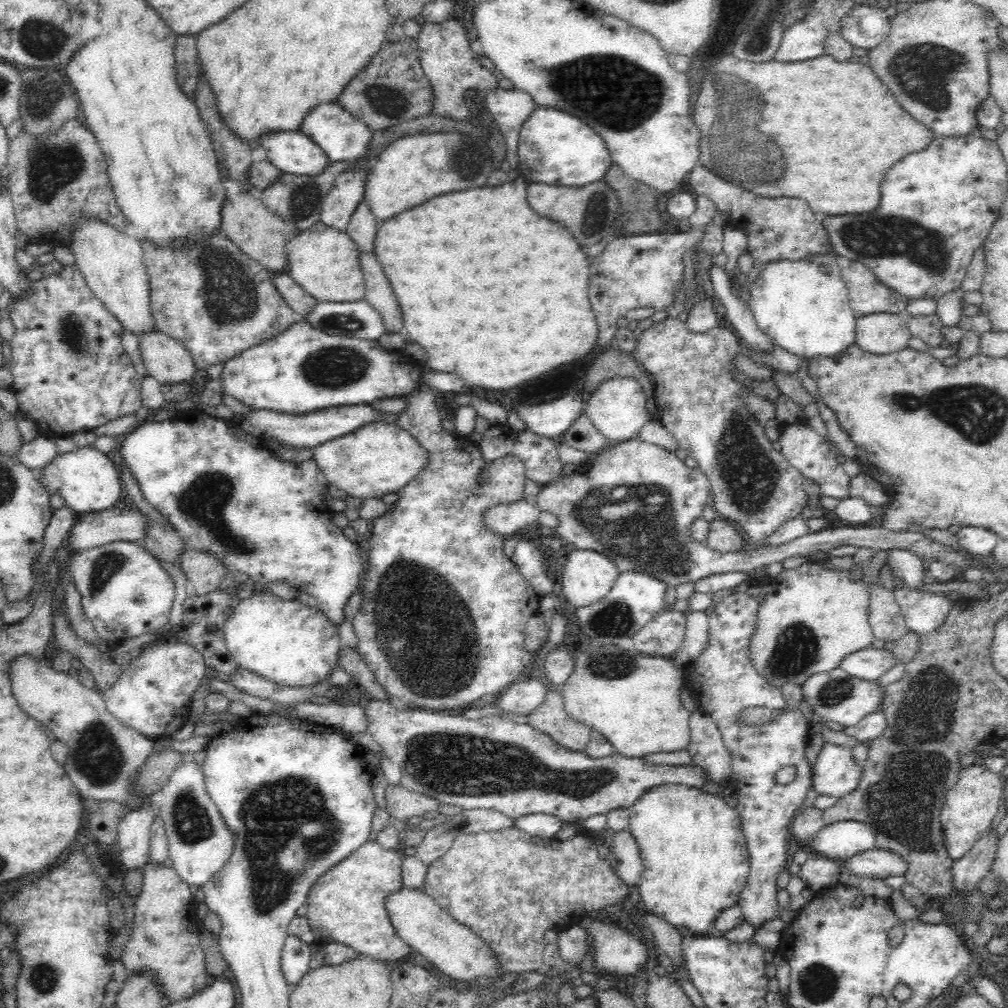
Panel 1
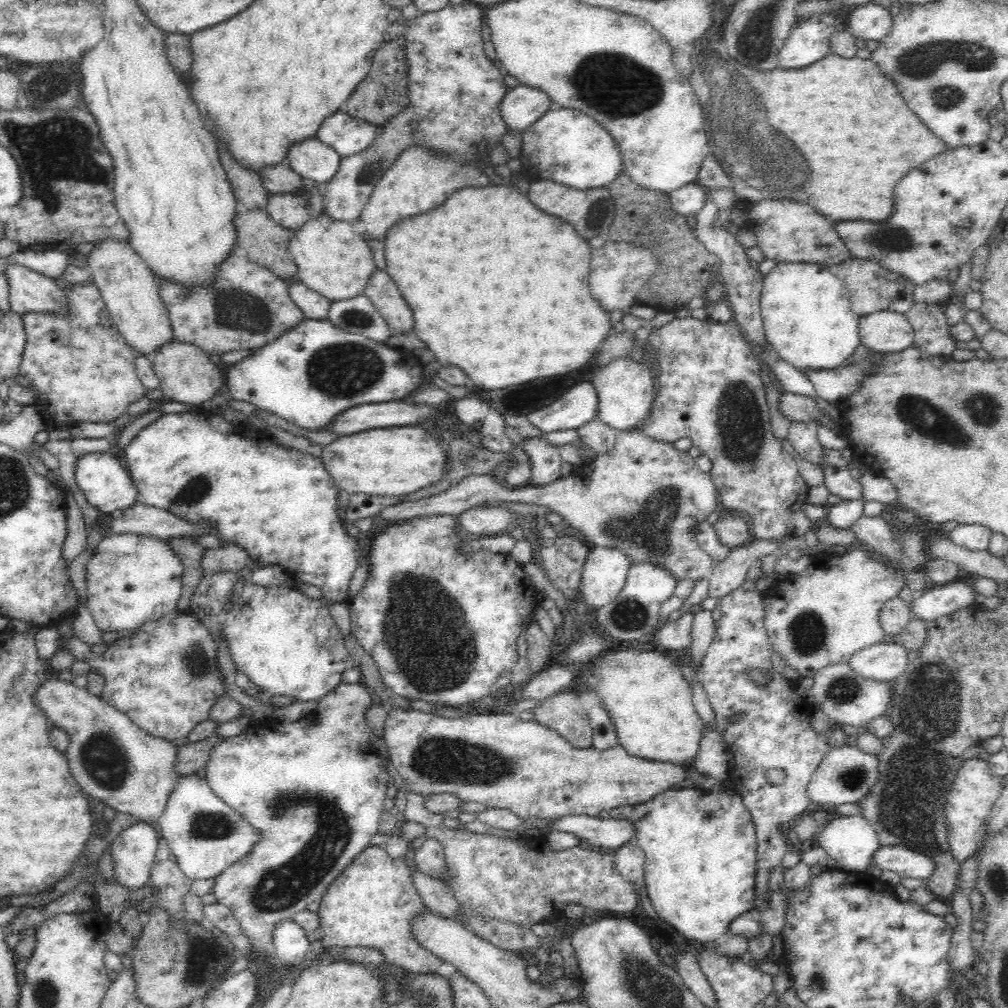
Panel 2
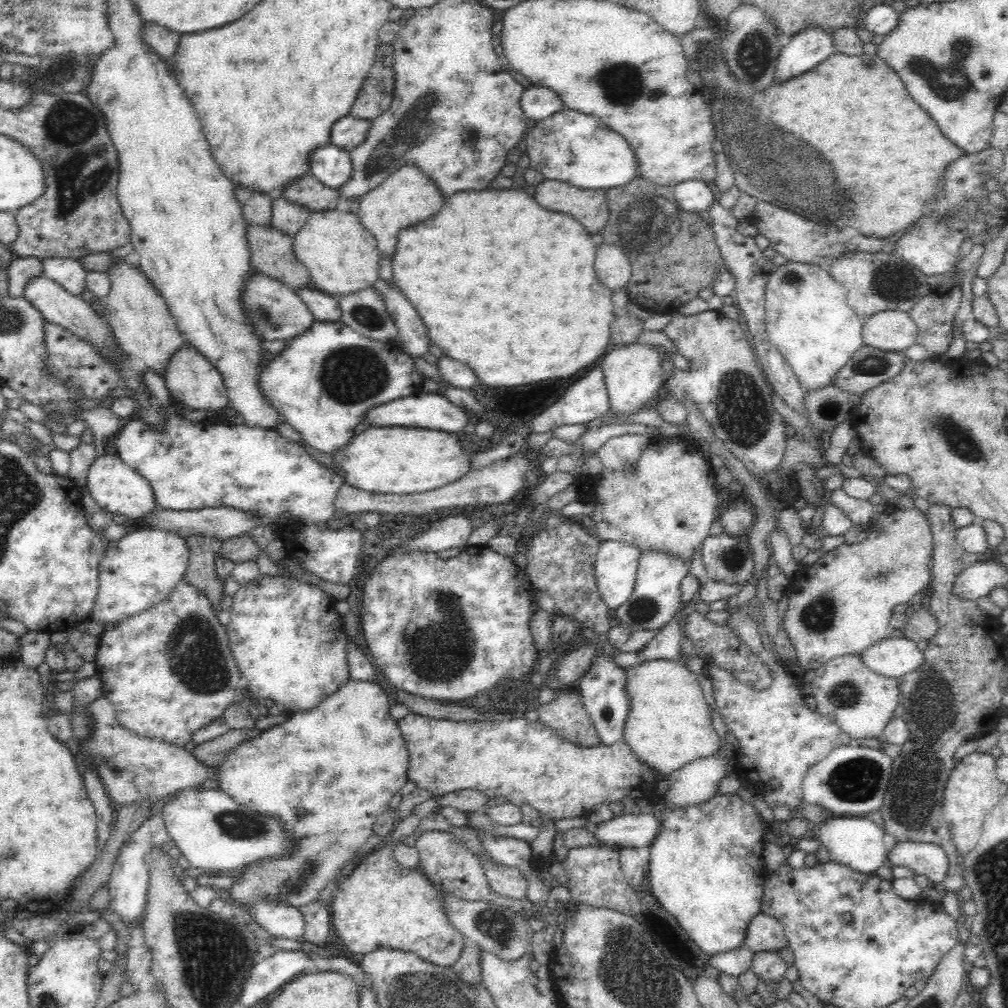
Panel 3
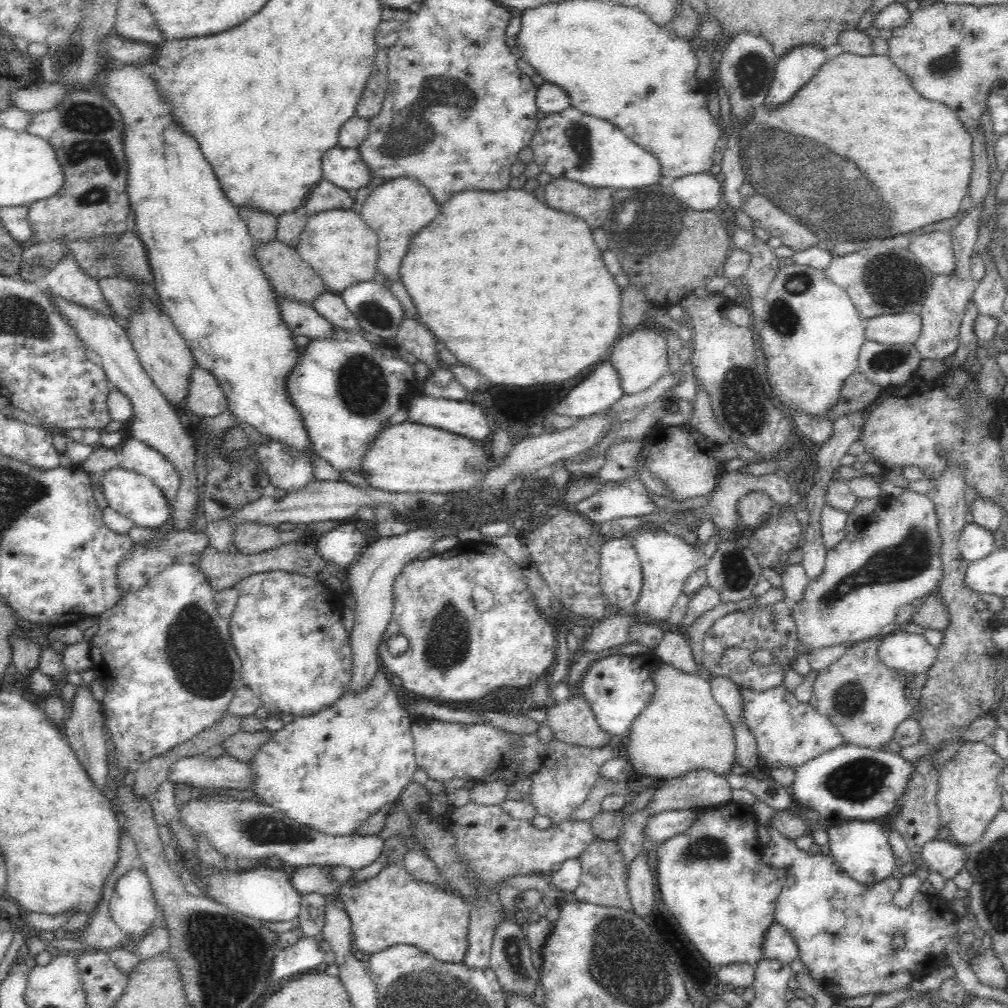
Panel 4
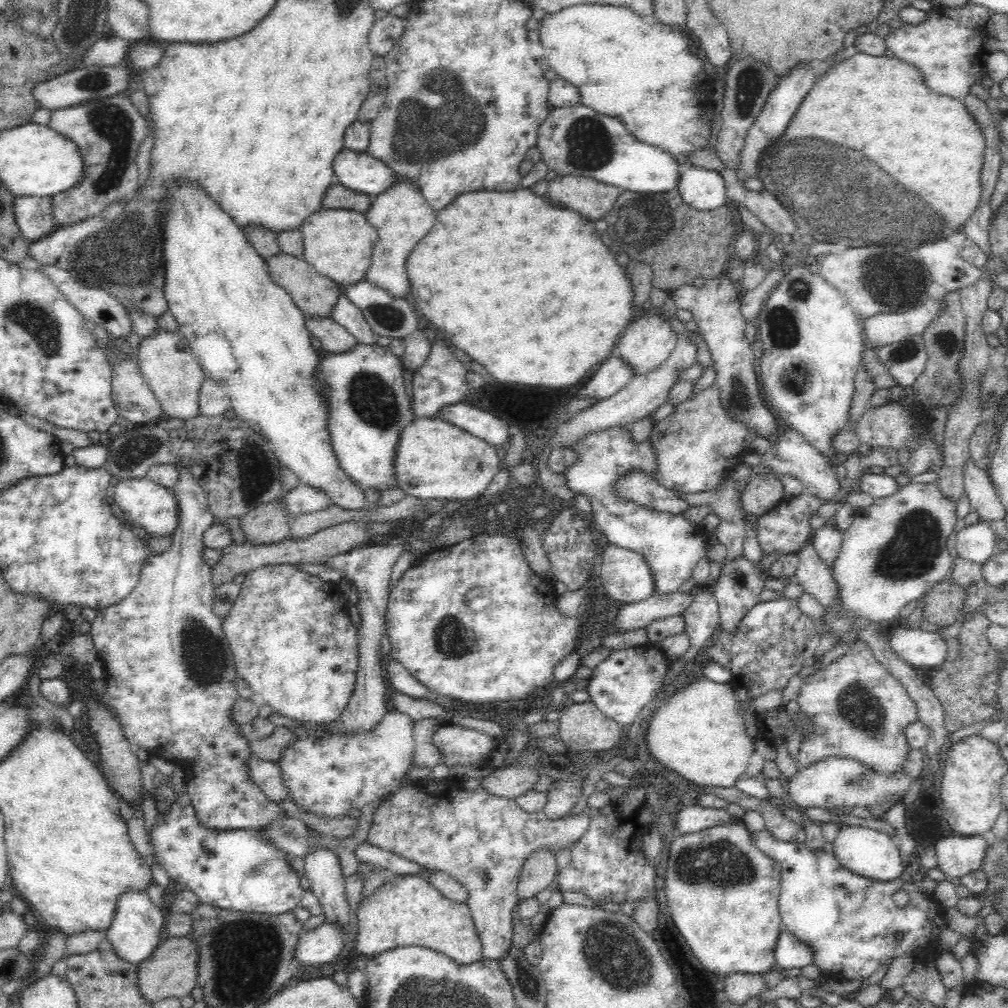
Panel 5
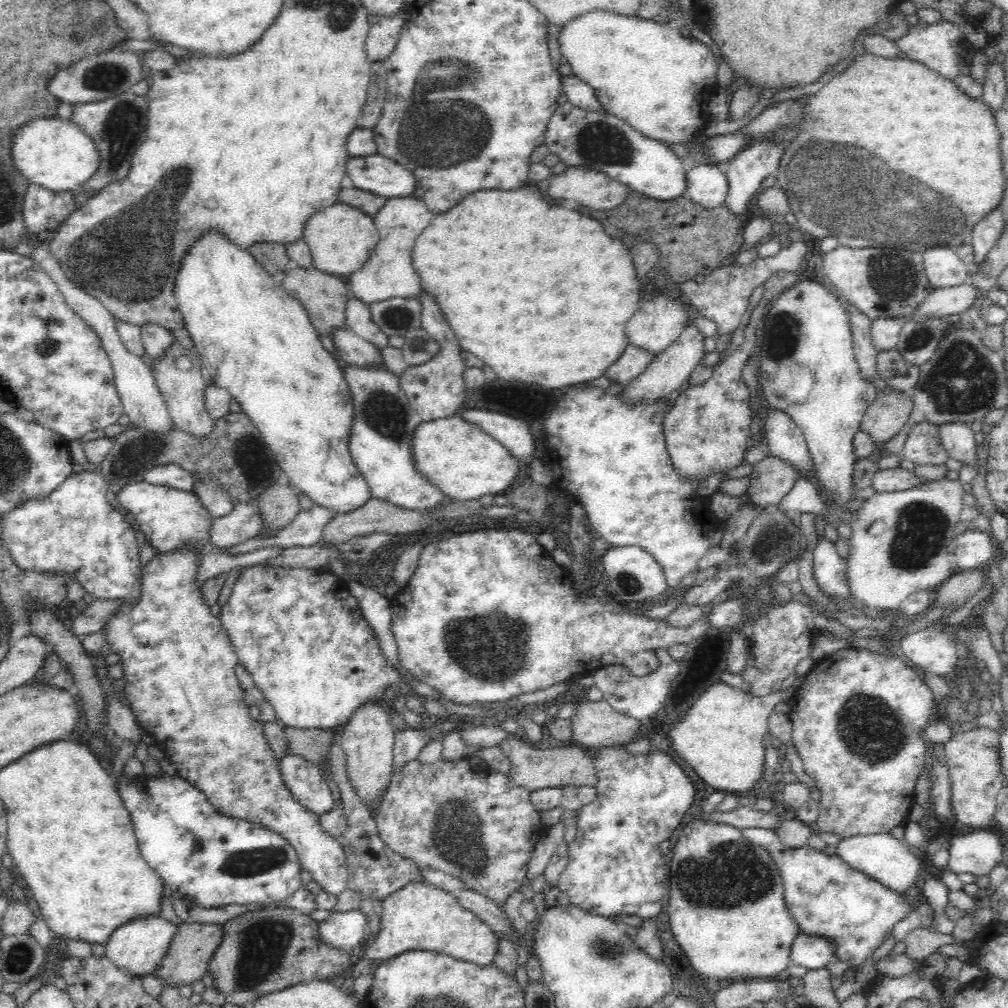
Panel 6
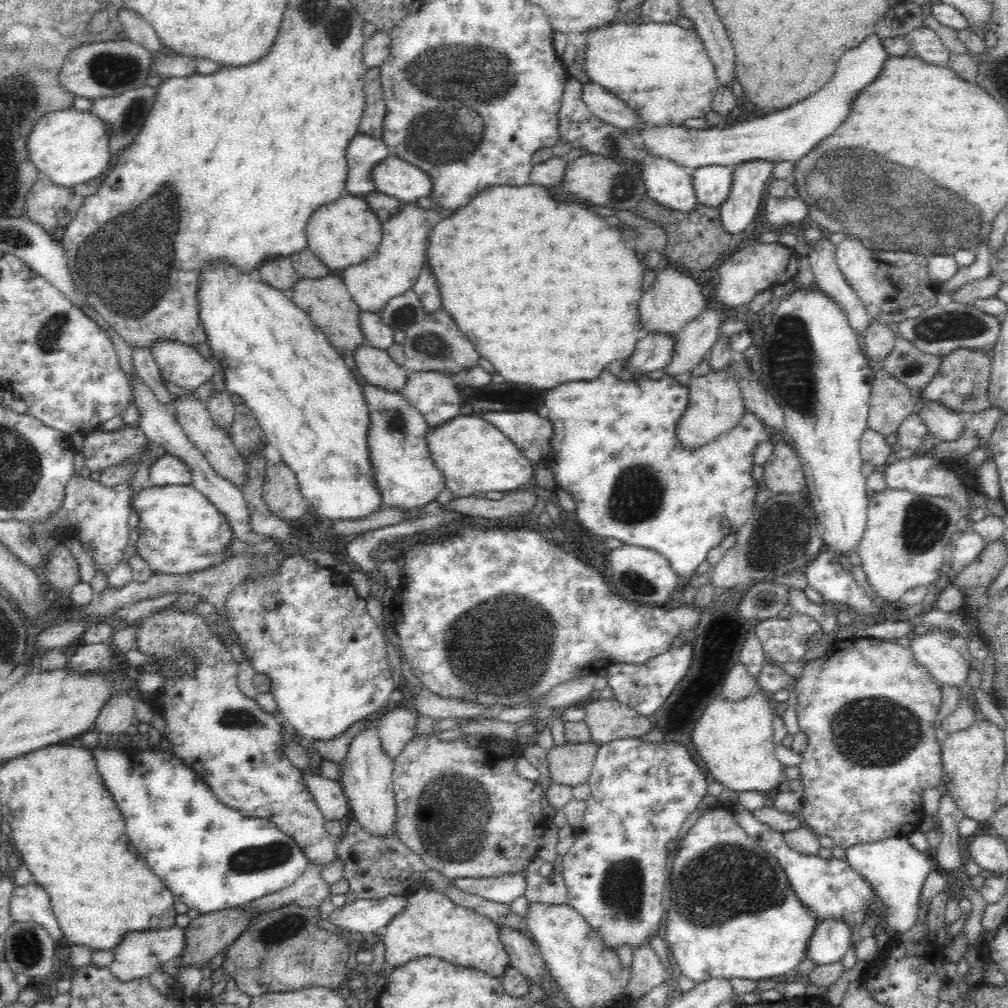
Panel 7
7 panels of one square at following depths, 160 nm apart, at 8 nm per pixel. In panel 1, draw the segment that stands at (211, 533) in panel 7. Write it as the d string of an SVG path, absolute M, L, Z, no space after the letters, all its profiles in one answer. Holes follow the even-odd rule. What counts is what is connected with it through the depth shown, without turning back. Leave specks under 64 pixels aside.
M93 446L75 447L72 452L57 455L52 462L33 471L36 479L46 487L46 492L58 494L64 499L63 506L77 514L110 509L125 494L123 484L118 479L119 467L106 453L99 452Z

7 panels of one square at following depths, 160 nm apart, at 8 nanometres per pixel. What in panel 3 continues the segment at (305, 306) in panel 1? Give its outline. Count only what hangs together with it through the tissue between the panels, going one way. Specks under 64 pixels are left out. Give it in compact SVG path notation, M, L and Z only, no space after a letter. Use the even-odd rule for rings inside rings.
M311 286L298 288L295 293L306 303L315 320L326 322L340 321L340 295L326 294Z

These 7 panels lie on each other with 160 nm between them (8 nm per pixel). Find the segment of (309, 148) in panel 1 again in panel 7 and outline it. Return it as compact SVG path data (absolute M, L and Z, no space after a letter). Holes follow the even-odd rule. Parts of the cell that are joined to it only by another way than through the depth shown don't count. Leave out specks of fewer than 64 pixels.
M394 154L378 160L372 171L371 180L376 191L404 203L416 203L418 198L428 196L432 190L432 180L426 172Z

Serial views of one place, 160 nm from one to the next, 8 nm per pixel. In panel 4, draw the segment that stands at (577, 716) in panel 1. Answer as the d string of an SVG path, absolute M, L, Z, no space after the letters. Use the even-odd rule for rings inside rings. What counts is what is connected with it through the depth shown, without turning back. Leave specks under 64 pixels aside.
M661 663L652 673L654 694L650 702L634 718L622 744L626 758L631 763L635 776L650 776L660 780L678 778L696 768L707 768L716 774L727 775L734 764L735 735L723 708L710 693L707 679L678 671L667 663Z

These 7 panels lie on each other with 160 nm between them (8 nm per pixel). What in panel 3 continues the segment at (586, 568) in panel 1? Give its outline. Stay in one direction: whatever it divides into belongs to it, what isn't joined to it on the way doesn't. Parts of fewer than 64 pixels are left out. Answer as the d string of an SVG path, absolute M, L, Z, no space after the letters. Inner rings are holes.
M600 543L594 561L594 578L600 597L611 611L632 594L640 555L640 549L628 543Z

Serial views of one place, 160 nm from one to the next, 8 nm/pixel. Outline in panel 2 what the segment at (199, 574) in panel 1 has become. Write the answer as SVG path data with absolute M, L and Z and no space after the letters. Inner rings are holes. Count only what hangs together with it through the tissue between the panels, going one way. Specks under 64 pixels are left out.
M236 545L206 549L200 556L200 567L204 575L217 572L240 573L249 563L248 553Z

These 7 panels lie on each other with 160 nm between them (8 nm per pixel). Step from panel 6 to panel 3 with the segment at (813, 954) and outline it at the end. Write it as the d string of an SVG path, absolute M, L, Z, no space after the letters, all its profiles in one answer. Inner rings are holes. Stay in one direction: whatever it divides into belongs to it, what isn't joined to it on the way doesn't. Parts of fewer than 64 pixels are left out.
M761 911L750 920L743 944L752 953L770 950L779 952L787 946L784 925L774 916Z

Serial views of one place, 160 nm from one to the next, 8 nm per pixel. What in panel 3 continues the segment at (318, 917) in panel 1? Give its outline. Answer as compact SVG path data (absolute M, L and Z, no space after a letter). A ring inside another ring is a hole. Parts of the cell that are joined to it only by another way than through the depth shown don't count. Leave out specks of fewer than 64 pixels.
M392 847L375 849L362 857L346 880L340 881L328 907L331 925L348 952L354 952L357 957L378 949L402 950L414 953L434 965L451 967L461 955L467 939L447 920L439 890L418 870L401 866L393 858Z

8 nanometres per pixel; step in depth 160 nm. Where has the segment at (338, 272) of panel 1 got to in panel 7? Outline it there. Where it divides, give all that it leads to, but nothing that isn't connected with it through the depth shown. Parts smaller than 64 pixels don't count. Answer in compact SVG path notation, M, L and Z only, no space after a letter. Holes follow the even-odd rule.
M345 193L334 202L320 206L318 210L312 213L312 216L306 224L306 247L310 249L332 273L342 271L346 267L364 262L365 258L368 258L370 254L378 248L382 238L381 222L376 214L374 214L374 211L370 210L368 203L366 203L362 197Z

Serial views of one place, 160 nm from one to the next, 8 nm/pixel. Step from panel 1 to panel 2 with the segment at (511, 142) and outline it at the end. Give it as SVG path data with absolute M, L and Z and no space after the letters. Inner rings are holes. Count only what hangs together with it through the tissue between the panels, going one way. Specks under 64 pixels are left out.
M518 84L508 87L498 111L508 130L522 133L552 107L550 97L542 90Z

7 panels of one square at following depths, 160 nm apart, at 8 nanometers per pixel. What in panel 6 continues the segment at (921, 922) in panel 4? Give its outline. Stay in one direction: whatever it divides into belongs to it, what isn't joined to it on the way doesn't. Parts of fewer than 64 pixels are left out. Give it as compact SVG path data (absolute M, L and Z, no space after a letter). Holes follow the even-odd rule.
M758 827L741 831L748 842L755 846L764 847L776 863L783 881L786 909L792 916L794 923L799 927L800 934L822 936L830 940L836 946L832 958L849 963L855 972L866 960L871 958L874 951L886 939L892 936L894 926L898 922L902 922L903 918L910 916L912 912L916 912L916 908L918 908L917 900L911 899L914 897L912 892L902 894L894 890L890 891L888 887L882 885L882 882L878 882L878 880L848 866L837 854L831 855L824 850L814 850L808 845L800 846L800 848L784 846L774 829Z

